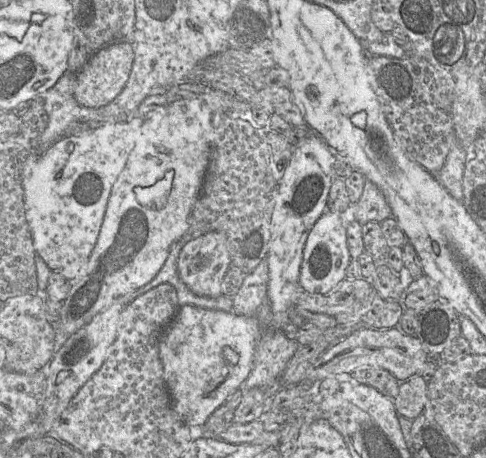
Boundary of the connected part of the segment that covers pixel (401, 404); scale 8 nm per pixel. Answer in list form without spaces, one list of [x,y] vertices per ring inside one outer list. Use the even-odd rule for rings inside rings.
[[[420,375],[399,382],[399,393],[393,400],[394,406],[399,416],[412,421],[423,413],[428,384]]]

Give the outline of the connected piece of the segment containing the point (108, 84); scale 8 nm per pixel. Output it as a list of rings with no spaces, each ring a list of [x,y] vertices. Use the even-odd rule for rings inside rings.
[[[116,41],[96,51],[76,74],[73,94],[76,101],[88,108],[99,108],[112,102],[123,90],[134,60],[131,43]]]

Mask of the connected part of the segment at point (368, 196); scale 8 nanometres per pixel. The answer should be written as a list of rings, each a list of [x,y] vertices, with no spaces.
[[[366,179],[362,195],[356,202],[356,220],[361,225],[369,221],[381,223],[391,215],[391,208],[381,190]]]

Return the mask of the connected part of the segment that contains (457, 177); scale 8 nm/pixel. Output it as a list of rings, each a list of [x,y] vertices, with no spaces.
[[[455,141],[446,157],[443,167],[436,174],[440,183],[455,199],[460,201],[463,200],[463,175],[468,159],[469,152]]]

